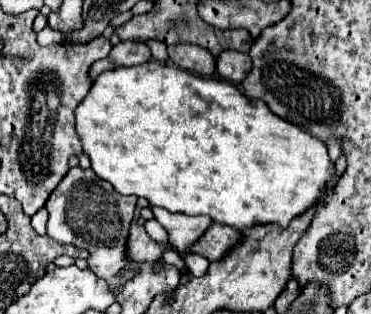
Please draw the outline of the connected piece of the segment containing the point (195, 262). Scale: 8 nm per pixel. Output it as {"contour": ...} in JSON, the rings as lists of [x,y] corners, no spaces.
{"contour":[[[188,254],[186,264],[188,264],[188,270],[192,272],[192,276],[204,276],[204,272],[210,268],[210,262],[204,260],[204,256],[200,256],[200,254]]]}

